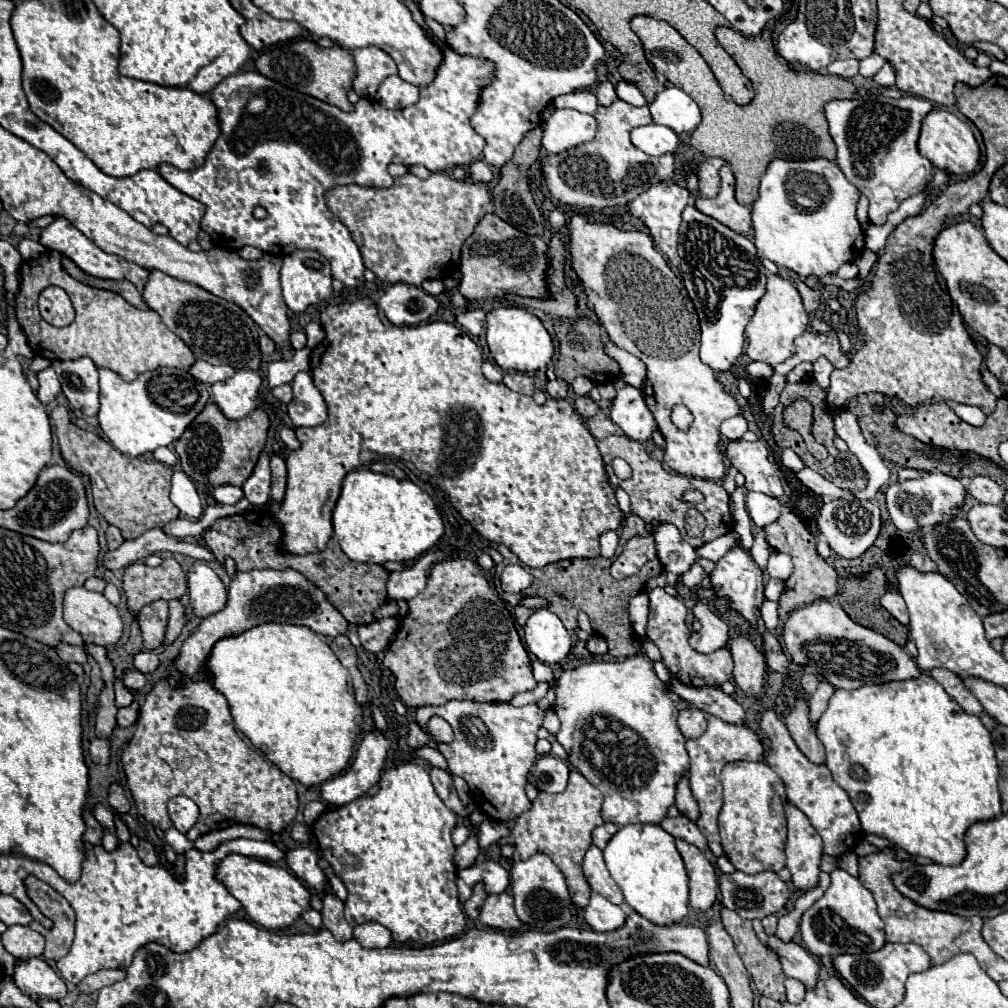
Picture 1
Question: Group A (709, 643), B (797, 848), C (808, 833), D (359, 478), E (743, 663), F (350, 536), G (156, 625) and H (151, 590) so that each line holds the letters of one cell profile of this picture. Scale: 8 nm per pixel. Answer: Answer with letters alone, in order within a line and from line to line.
A
B C
D F
E
G
H

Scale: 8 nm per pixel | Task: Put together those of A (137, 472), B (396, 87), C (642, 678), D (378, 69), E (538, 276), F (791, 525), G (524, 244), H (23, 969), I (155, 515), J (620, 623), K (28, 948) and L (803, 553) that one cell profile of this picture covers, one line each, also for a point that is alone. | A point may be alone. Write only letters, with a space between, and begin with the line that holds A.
A I
B
C
D
E G
F L
H
J
K

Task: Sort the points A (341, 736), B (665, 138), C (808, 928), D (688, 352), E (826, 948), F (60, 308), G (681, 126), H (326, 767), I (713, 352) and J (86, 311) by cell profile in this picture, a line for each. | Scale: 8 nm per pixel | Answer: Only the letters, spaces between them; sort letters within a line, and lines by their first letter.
A H
B
C E
D
F
G
I
J

